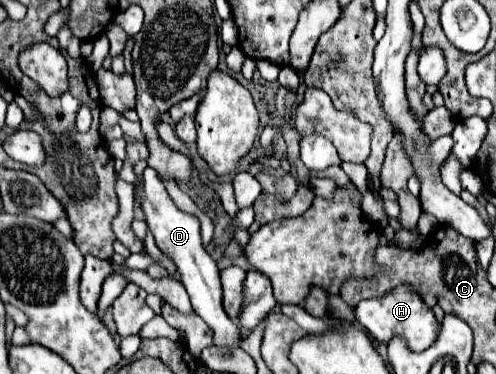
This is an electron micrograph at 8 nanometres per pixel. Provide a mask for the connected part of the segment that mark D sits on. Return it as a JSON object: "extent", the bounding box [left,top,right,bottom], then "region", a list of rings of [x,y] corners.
{"extent":[136,167,242,349],"region":[[[146,167],[142,173],[142,179],[138,179],[136,187],[140,191],[140,207],[146,215],[148,229],[150,229],[158,249],[176,263],[178,273],[180,273],[180,281],[190,295],[194,311],[204,319],[204,323],[214,333],[214,345],[226,347],[226,349],[238,349],[240,341],[242,341],[240,325],[236,321],[232,321],[222,307],[220,269],[218,269],[216,261],[204,251],[204,245],[200,239],[200,221],[194,215],[188,215],[174,205],[162,179],[158,177],[158,173],[154,169]]]}

